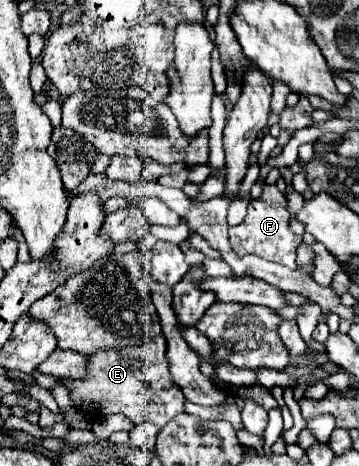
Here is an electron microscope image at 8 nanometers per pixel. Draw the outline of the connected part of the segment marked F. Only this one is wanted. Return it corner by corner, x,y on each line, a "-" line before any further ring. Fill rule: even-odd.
266,184
258,200
248,204
248,214
242,224
230,228
230,246
238,256
256,254
266,260
280,262
284,266
296,266
296,248
302,242
302,236
290,230
290,212
286,196
274,186

